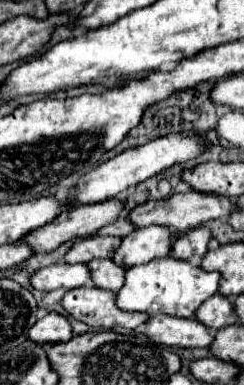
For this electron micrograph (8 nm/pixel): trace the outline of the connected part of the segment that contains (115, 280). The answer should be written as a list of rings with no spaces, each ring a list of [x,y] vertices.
[[[111,258],[91,260],[89,268],[91,268],[91,278],[97,288],[111,290],[111,292],[119,292],[119,288],[123,288],[125,268],[119,268]]]

